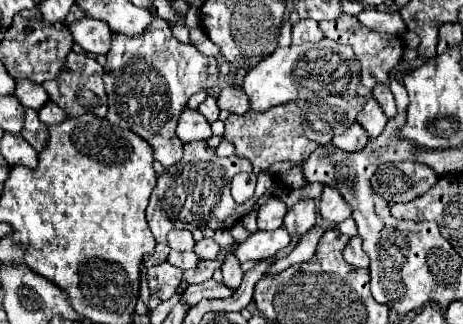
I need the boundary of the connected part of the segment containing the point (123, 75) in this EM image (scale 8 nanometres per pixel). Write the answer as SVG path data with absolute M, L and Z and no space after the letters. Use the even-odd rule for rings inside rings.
M151 16L151 26L137 36L111 34L103 84L107 92L107 120L145 138L155 152L155 160L167 168L183 156L183 144L175 134L179 112L195 92L217 84L219 70L215 58L201 54L191 44L179 42L163 18Z

